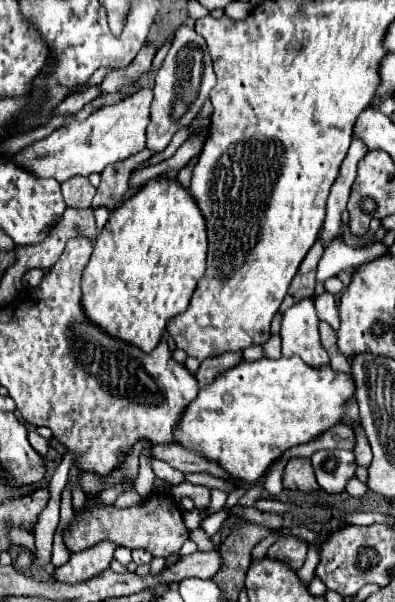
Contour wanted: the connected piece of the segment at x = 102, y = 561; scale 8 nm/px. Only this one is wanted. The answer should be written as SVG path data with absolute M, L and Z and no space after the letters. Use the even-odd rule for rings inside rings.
M101 541L85 551L73 553L71 559L63 565L57 567L55 571L55 581L65 581L65 583L77 583L77 581L85 581L105 569L109 569L109 563L113 559L117 545L111 541Z

